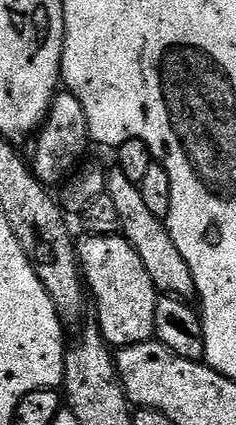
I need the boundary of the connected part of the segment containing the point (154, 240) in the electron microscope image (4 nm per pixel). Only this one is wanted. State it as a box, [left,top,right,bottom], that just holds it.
[107,170,197,298]

